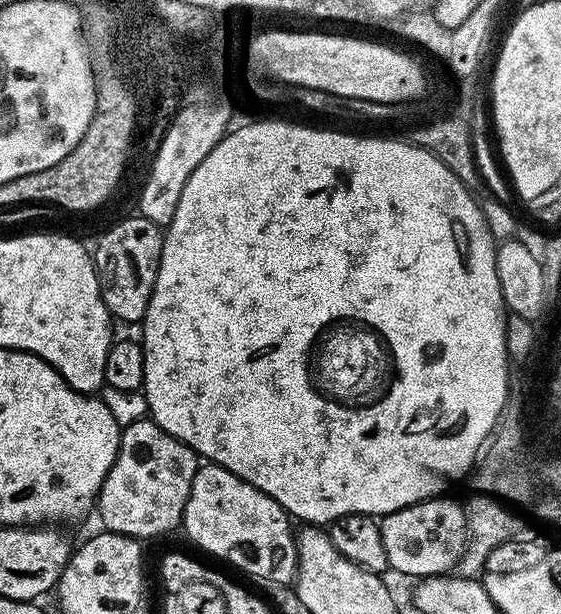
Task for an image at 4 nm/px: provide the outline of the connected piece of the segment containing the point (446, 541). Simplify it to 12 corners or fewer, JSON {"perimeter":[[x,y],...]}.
{"perimeter":[[423,499],[379,520],[388,566],[443,575],[468,546],[458,500]]}

